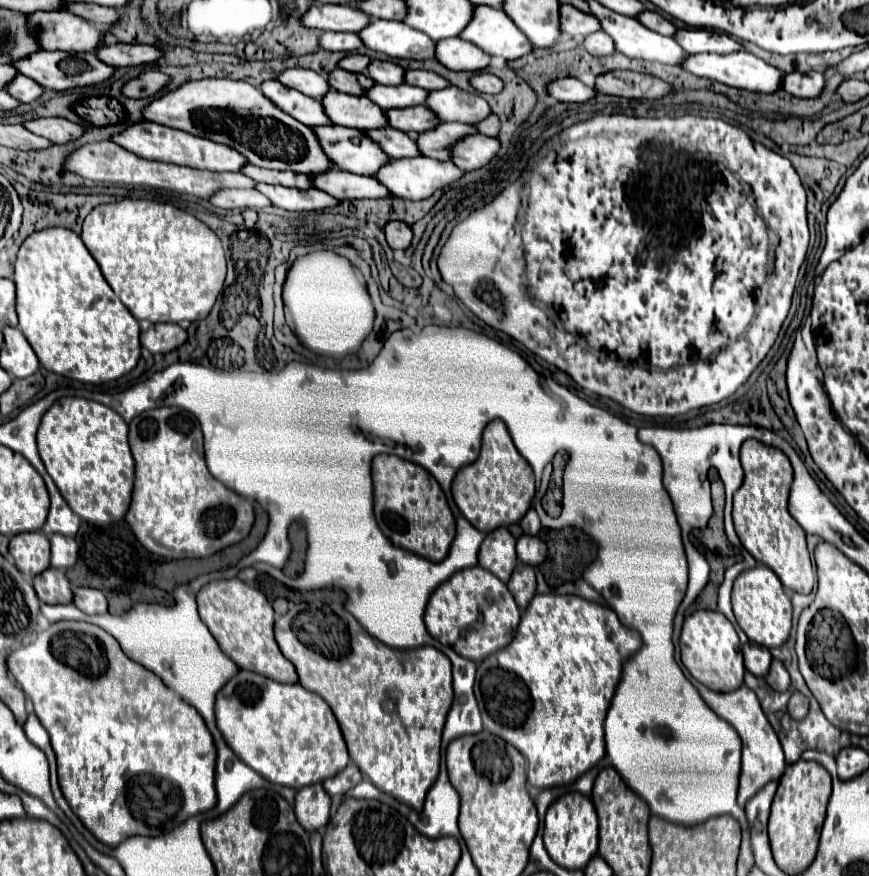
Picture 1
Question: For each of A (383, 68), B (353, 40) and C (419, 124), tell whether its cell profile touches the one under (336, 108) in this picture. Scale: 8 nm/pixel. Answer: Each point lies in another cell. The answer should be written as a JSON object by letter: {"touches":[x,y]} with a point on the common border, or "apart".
{"A":"apart","B":"apart","C":{"touches":[385,117]}}

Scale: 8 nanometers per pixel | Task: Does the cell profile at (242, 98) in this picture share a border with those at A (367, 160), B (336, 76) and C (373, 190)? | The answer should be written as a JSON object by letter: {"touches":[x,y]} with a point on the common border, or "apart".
{"A":{"touches":[321,147]},"B":"apart","C":{"touches":[322,171]}}

